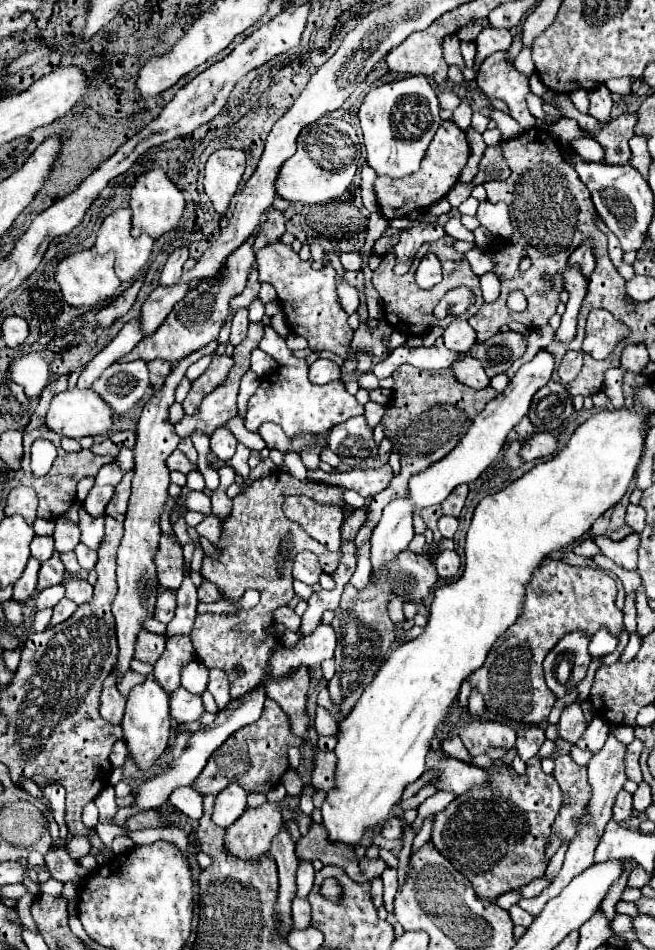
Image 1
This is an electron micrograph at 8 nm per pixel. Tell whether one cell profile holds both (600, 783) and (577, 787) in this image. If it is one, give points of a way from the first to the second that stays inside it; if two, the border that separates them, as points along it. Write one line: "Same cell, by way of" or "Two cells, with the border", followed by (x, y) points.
Two cells, with the border (568, 843), (577, 835), (580, 819), (586, 814), (586, 807), (588, 806), (589, 800), (592, 799), (592, 790), (591, 785), (588, 781), (587, 767)

